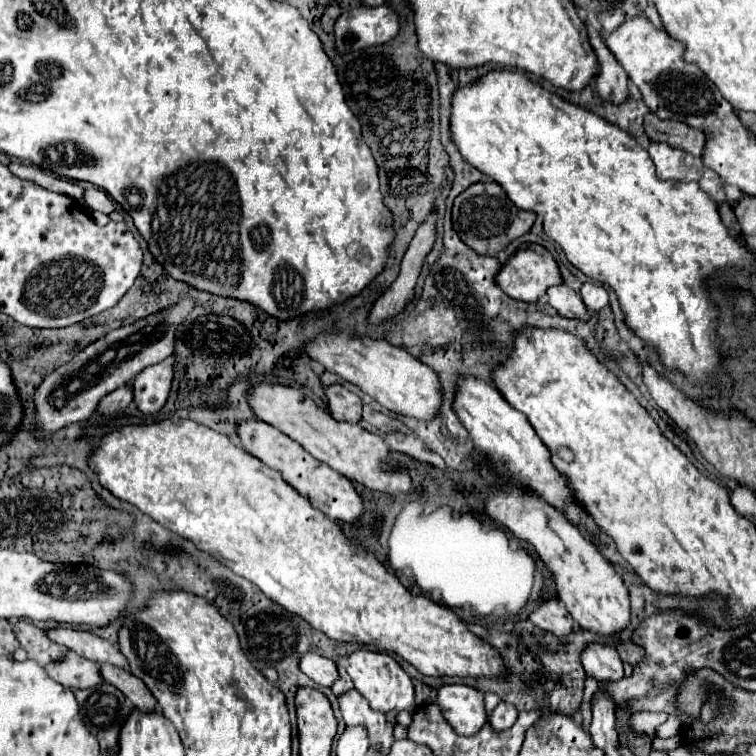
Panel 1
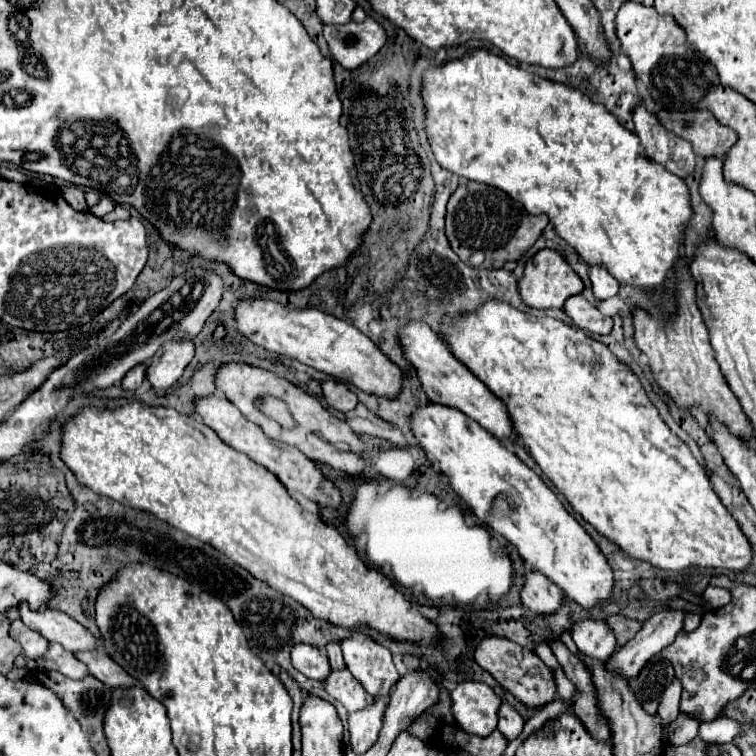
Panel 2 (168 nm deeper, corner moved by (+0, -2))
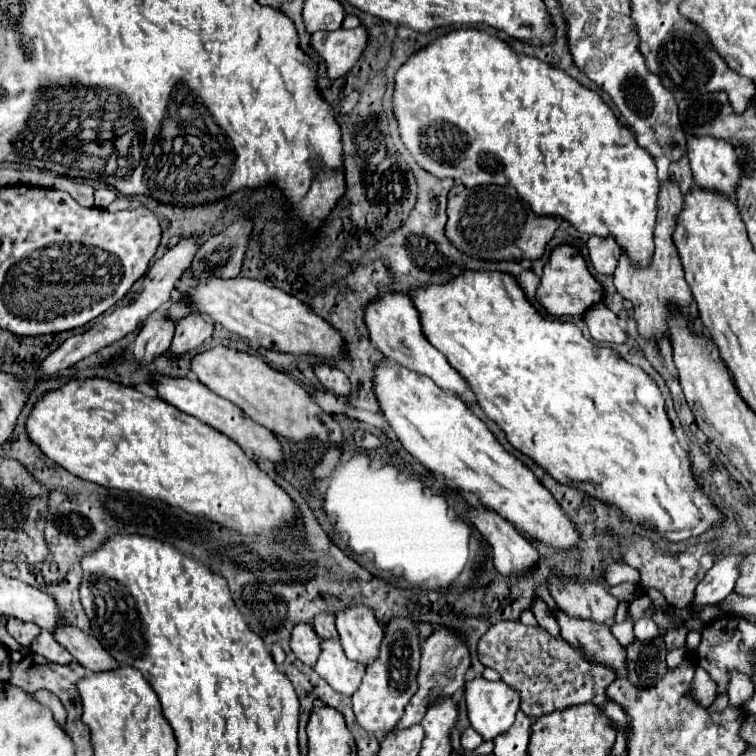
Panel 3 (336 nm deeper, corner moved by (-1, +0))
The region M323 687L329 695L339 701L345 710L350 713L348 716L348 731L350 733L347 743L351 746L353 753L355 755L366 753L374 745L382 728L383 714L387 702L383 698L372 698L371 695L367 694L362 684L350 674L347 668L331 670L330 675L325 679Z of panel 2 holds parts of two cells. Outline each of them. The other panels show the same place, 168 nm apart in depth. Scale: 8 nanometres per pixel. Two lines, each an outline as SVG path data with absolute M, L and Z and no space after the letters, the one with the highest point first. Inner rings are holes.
M347 668L331 670L323 684L324 689L349 713L362 711L374 704L374 698L367 694L362 684L350 674Z
M374 698L374 704L362 711L351 712L348 716L349 738L347 743L355 755L362 755L374 745L382 728L383 714L387 702Z

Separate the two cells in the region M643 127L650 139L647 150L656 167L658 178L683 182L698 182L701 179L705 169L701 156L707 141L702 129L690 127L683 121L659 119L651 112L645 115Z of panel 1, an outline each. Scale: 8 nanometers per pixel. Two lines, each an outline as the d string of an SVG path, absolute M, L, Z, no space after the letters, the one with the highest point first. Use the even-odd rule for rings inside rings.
M651 112L645 115L643 127L645 134L652 141L665 142L697 157L703 156L707 138L702 129L690 127L683 121L659 119Z
M649 142L647 150L656 167L658 178L683 182L698 182L701 179L705 169L701 157L665 142Z

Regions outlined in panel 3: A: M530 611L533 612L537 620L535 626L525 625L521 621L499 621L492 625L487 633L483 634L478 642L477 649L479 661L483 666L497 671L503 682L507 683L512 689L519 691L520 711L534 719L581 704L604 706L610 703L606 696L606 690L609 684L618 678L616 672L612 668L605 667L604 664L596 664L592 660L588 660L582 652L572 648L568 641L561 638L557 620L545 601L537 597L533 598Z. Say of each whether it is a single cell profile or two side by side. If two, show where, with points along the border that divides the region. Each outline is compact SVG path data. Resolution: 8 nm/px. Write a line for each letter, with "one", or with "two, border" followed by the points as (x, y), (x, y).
A: two, border (537, 624), (550, 635), (560, 636)

